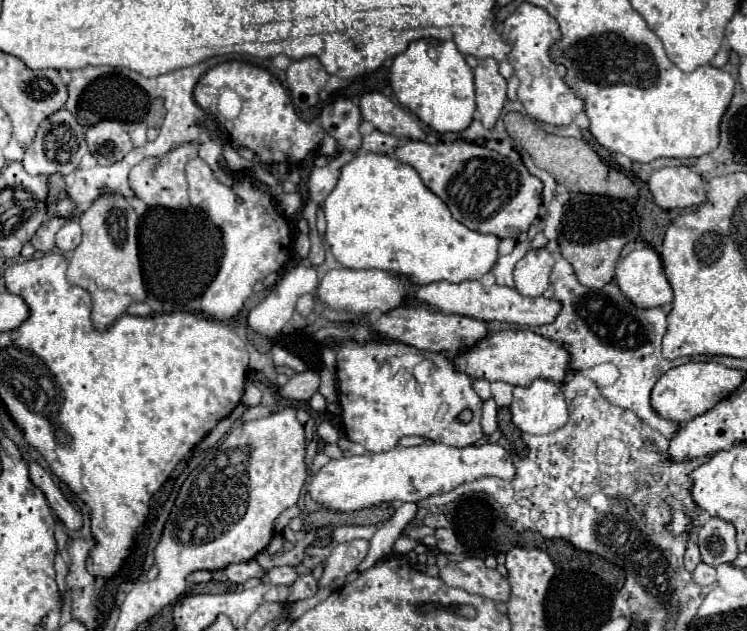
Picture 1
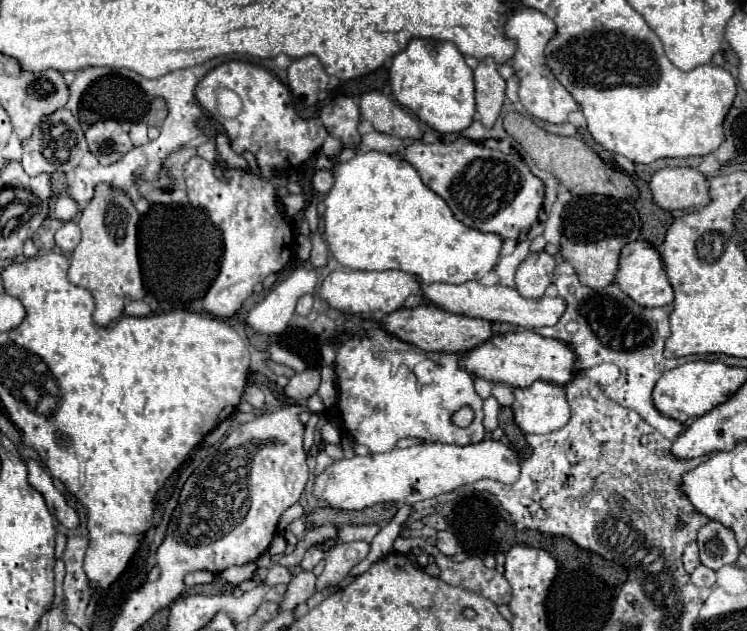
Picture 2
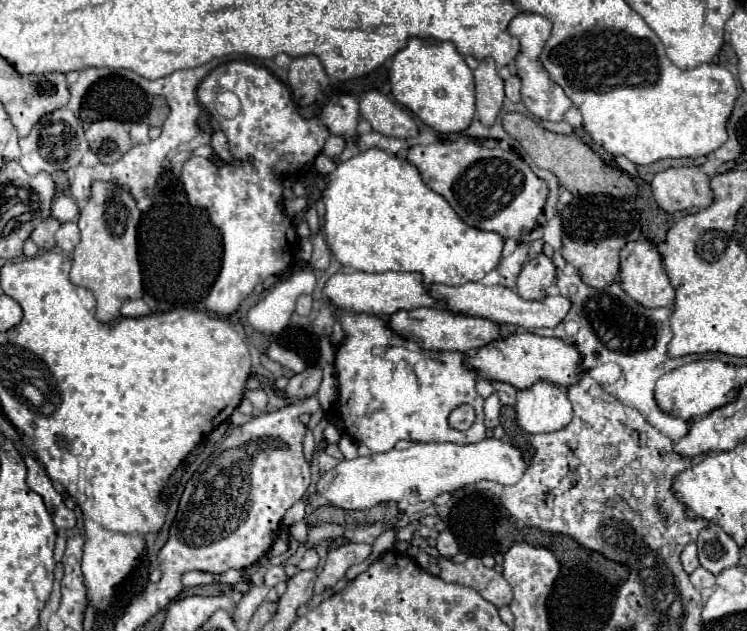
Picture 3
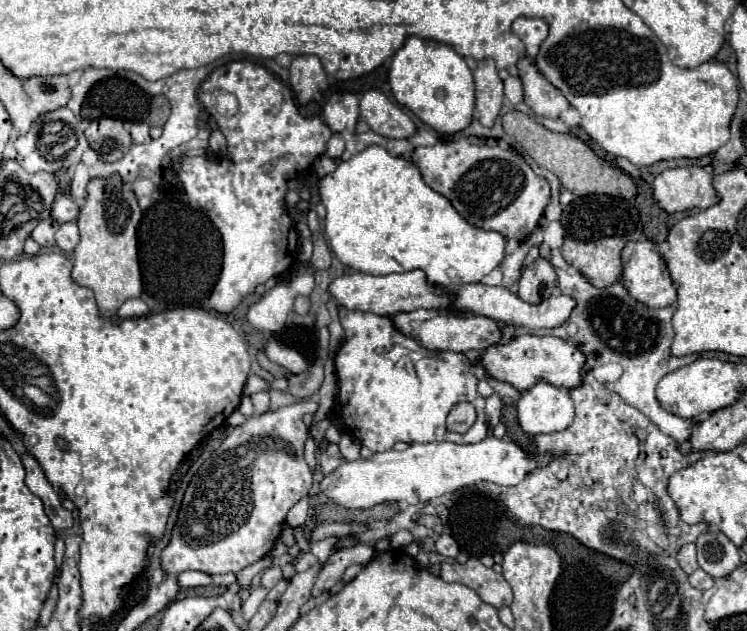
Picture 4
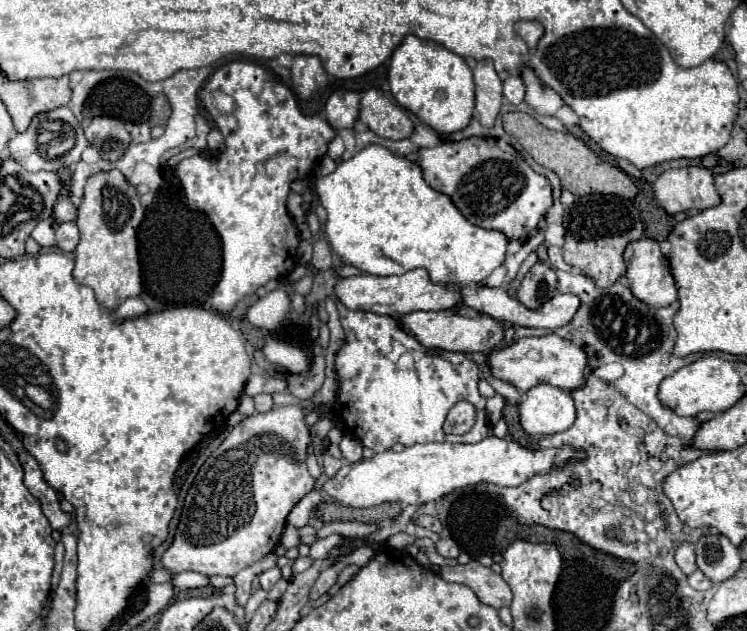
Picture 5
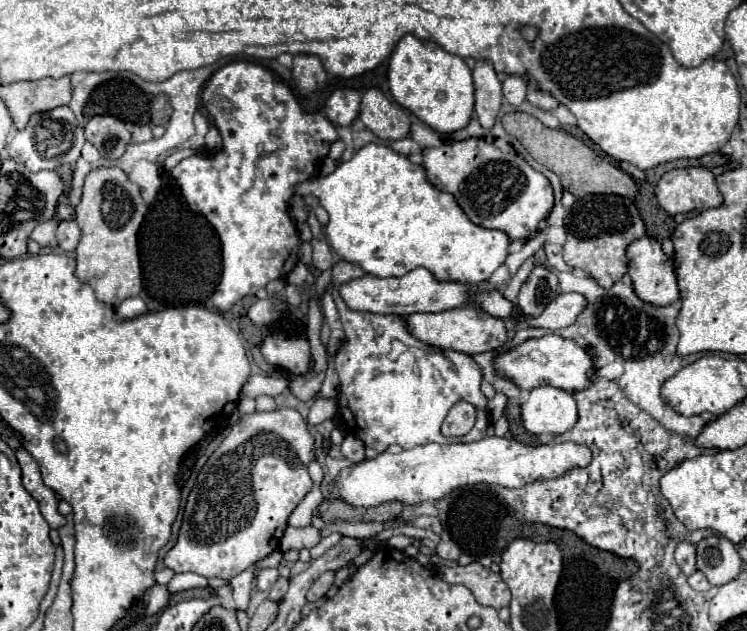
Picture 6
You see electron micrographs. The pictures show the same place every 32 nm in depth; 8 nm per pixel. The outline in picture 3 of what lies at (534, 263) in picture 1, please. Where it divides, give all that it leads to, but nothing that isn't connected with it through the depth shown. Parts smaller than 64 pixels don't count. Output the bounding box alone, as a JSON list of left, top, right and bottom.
[516,254,556,300]

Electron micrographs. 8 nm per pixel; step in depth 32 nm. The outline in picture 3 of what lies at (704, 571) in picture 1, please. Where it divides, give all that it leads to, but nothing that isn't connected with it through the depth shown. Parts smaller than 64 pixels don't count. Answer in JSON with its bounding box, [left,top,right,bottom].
[690,566,716,590]

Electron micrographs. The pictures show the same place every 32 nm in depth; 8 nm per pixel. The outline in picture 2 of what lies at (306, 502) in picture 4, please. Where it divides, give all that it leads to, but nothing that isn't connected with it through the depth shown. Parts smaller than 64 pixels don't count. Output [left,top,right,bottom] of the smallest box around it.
[278,504,304,532]

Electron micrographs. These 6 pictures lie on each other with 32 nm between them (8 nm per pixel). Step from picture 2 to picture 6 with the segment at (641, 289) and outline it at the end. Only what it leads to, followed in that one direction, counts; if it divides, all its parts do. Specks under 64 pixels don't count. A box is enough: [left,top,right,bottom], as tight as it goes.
[626,236,680,306]

